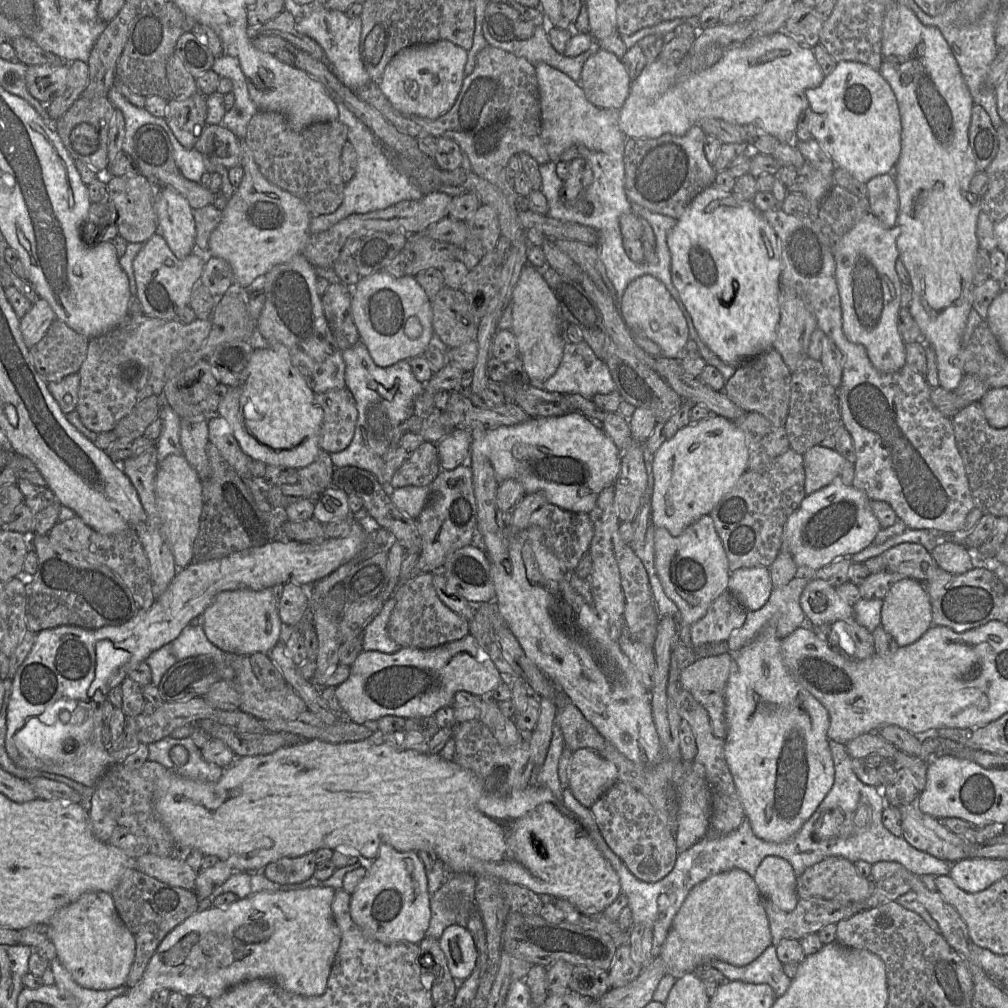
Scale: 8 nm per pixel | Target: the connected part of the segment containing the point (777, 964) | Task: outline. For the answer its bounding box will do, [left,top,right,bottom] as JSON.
[709,945,792,998]

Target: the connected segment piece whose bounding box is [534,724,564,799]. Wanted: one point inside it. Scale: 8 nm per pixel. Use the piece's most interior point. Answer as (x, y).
(547, 775)

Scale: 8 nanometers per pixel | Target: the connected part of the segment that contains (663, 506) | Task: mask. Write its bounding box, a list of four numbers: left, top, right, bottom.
[651,414,748,537]

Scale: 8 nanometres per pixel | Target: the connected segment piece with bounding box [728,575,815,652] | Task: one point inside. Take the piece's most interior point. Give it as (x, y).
(782, 610)

